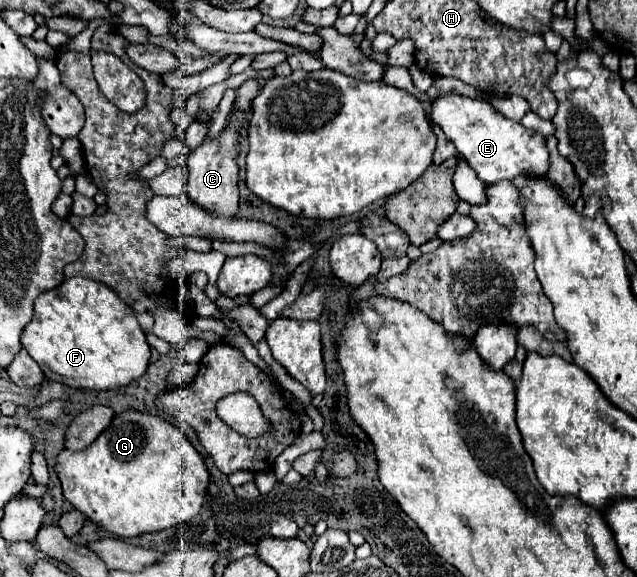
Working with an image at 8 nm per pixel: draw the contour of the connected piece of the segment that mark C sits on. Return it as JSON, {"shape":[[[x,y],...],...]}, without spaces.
{"shape":[[[250,78],[246,80],[238,90],[236,90],[236,102],[234,102],[234,112],[228,116],[224,130],[212,138],[206,136],[204,142],[194,148],[188,154],[188,168],[190,168],[190,178],[188,178],[188,186],[184,196],[188,196],[192,202],[196,202],[198,206],[214,212],[214,214],[222,214],[222,216],[234,216],[238,212],[238,154],[240,154],[240,128],[248,128],[250,122],[250,106],[252,100],[258,96],[258,92],[262,90],[262,78]]]}

